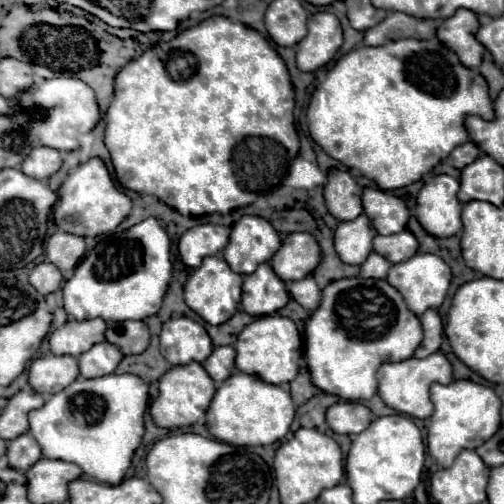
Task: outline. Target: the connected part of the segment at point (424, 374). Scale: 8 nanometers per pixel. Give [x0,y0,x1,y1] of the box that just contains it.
[378,352,452,418]

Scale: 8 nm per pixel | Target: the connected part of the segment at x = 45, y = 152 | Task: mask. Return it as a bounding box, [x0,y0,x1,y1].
[22,146,62,180]

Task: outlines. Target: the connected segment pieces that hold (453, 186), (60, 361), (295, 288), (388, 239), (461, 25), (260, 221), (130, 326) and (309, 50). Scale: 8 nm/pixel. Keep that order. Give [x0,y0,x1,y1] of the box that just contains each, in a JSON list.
[[416,174,462,238],[28,356,78,396],[290,276,320,312],[374,230,418,264],[438,10,484,68],[222,216,280,274],[106,322,150,356],[296,12,342,72]]

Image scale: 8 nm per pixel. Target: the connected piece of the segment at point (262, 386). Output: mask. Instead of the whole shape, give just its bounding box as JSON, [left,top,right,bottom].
[206,372,294,446]

